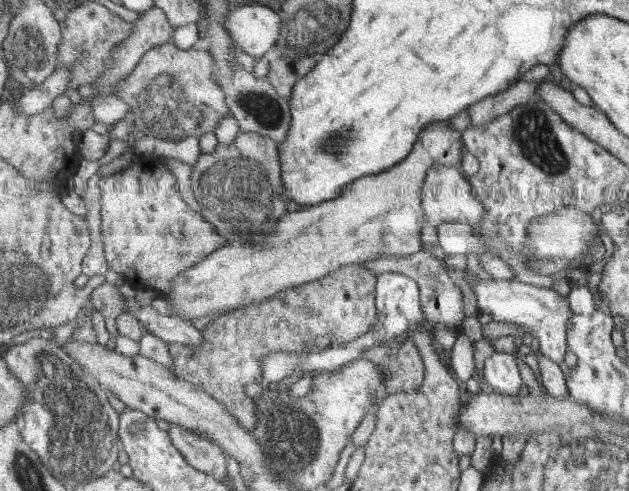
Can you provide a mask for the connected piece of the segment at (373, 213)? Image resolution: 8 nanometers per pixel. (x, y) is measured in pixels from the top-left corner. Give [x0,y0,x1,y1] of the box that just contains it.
[166,119,465,322]

